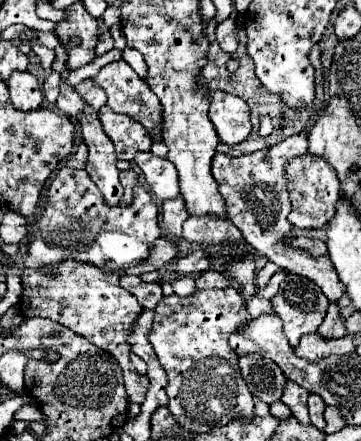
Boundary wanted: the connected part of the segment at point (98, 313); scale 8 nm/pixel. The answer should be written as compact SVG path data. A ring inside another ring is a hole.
M72 259L60 261L52 271L42 269L24 269L22 273L24 293L20 299L20 311L24 317L46 317L52 319L74 333L86 337L96 347L112 353L124 371L124 385L130 397L130 403L142 405L148 391L148 377L138 375L130 363L130 345L128 337L132 333L132 325L142 313L140 303L132 297L132 293L124 291L120 285L120 275L88 265Z

